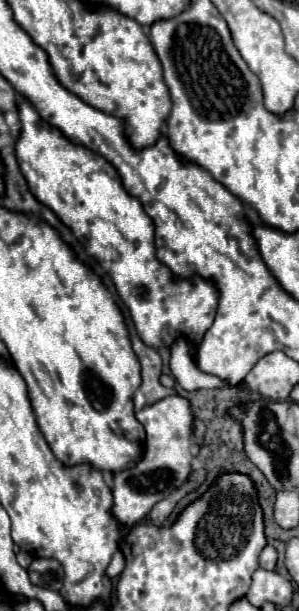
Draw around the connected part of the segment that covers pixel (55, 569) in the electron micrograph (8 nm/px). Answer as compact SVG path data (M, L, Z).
M34 558L28 566L28 576L32 584L48 590L60 590L64 580L64 570L56 560L50 558Z

